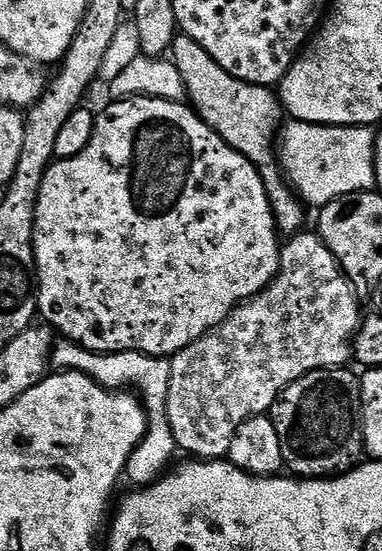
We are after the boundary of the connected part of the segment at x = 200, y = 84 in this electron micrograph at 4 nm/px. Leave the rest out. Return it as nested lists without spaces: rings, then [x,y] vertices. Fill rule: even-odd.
[[[178,36],[171,43],[171,61],[181,74],[185,92],[192,109],[233,150],[248,158],[254,166],[274,165],[275,143],[282,125],[283,106],[272,89],[253,86],[233,78],[195,40]]]

